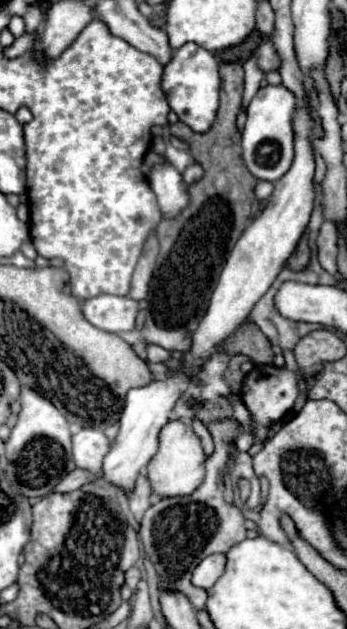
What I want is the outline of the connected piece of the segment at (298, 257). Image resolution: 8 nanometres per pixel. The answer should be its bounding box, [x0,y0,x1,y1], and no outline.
[286,238,310,270]

